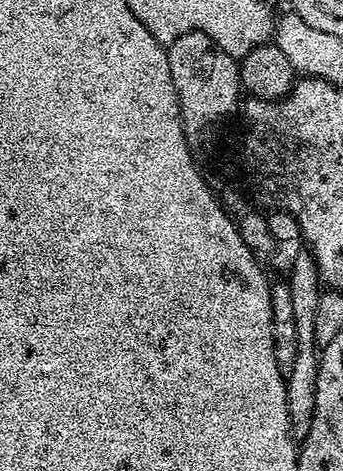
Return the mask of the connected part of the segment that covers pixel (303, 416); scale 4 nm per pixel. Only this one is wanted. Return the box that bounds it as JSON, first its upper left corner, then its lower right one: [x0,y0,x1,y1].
[285,252,320,439]

